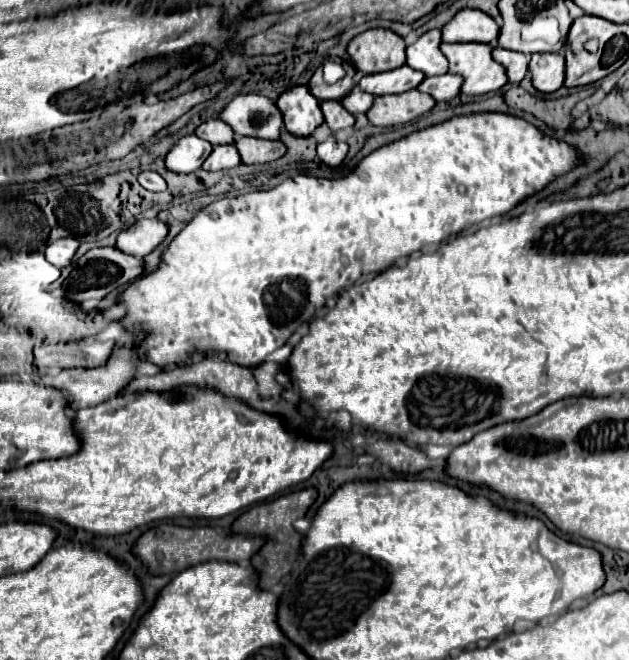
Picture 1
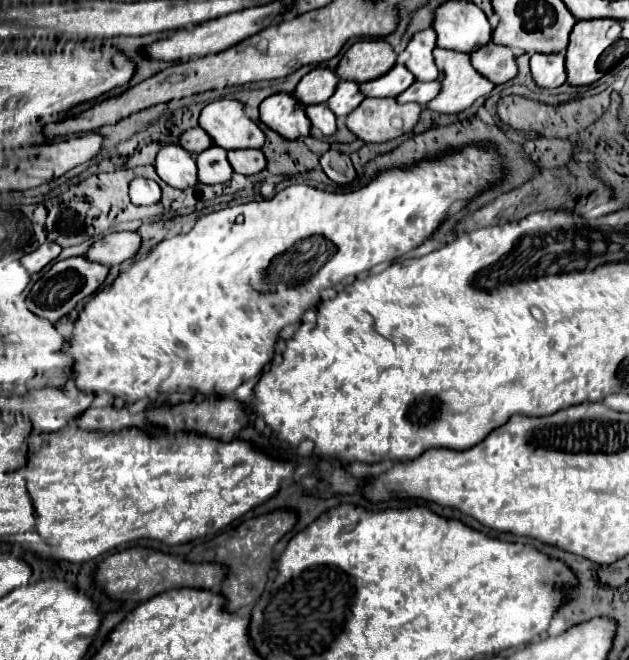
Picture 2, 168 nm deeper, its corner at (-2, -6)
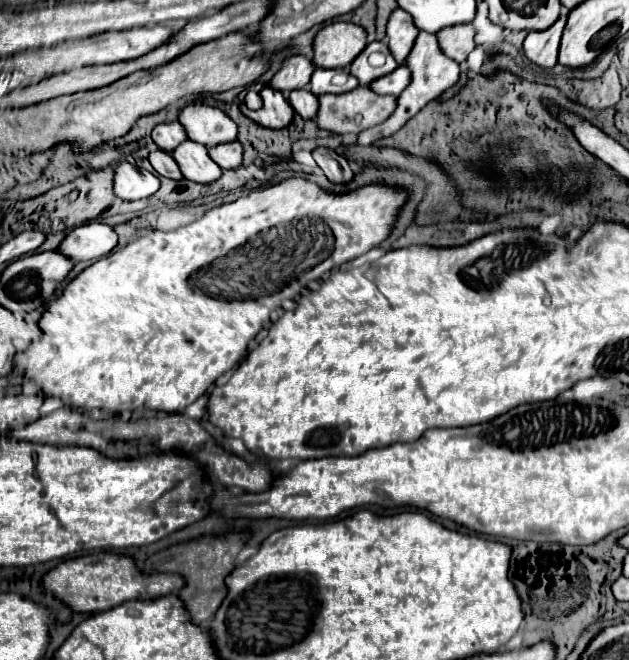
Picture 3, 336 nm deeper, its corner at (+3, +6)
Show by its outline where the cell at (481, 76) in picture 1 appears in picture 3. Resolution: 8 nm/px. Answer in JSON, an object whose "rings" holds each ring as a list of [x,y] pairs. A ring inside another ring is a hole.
{"rings":[[[418,32],[416,40],[414,40],[414,48],[410,50],[410,56],[406,58],[406,64],[410,68],[410,84],[406,86],[406,90],[398,96],[398,108],[394,110],[394,116],[386,118],[382,124],[368,128],[366,132],[360,132],[356,138],[356,144],[360,146],[370,146],[372,142],[380,140],[382,136],[392,136],[394,132],[398,132],[412,116],[416,116],[416,112],[420,112],[430,100],[438,98],[444,94],[444,90],[448,90],[450,86],[454,86],[460,78],[460,66],[458,62],[446,58],[446,54],[440,50],[436,36],[430,32]]]}

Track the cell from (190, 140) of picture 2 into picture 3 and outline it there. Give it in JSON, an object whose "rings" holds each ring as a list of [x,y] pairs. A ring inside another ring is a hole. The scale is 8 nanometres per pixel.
{"rings":[[[178,122],[158,124],[152,130],[152,140],[162,152],[172,152],[178,144],[182,144],[186,140],[186,132],[182,130],[182,126]]]}

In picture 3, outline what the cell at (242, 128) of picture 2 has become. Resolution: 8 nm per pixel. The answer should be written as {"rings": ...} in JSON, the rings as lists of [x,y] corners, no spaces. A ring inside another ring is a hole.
{"rings":[[[192,102],[182,108],[178,122],[182,124],[188,140],[206,148],[234,142],[238,126],[220,110],[202,102]]]}

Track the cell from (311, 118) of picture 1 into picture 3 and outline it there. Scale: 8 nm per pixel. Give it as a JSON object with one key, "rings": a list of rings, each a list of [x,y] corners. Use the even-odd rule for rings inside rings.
{"rings":[[[264,84],[260,94],[264,98],[262,110],[248,110],[244,104],[240,104],[240,112],[264,128],[286,128],[292,122],[294,110],[282,96],[282,92],[276,92],[274,88]]]}

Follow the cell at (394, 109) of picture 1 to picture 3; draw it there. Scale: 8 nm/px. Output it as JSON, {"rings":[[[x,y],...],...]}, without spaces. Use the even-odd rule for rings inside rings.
{"rings":[[[358,86],[352,92],[344,94],[322,94],[318,98],[318,114],[316,124],[320,130],[328,130],[332,134],[358,134],[370,126],[384,122],[396,108],[394,96],[380,96],[372,92],[368,86]]]}

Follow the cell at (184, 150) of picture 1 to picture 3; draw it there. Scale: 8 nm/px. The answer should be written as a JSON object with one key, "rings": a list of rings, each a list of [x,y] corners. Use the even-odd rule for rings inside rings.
{"rings":[[[154,150],[148,154],[148,162],[152,164],[154,172],[158,176],[164,176],[164,178],[172,178],[172,180],[182,180],[182,174],[174,162],[174,158],[166,152],[160,152],[160,150]]]}

